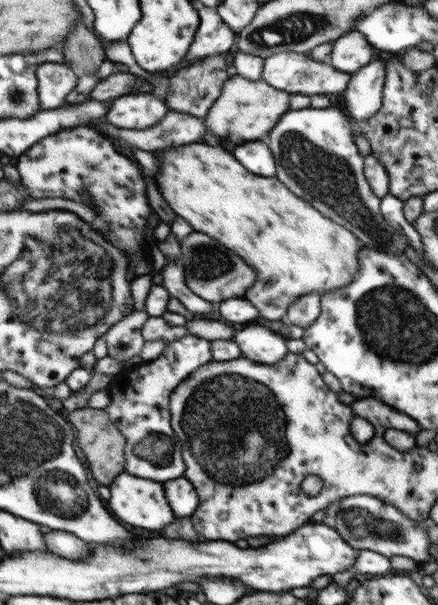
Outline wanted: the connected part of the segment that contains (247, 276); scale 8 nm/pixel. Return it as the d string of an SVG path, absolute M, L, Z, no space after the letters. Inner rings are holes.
M190 232L183 237L180 243L181 259L183 265L185 286L194 295L205 301L229 300L231 297L244 297L245 291L254 286L257 273L249 264L235 255L230 248L223 247L218 240L203 232Z

